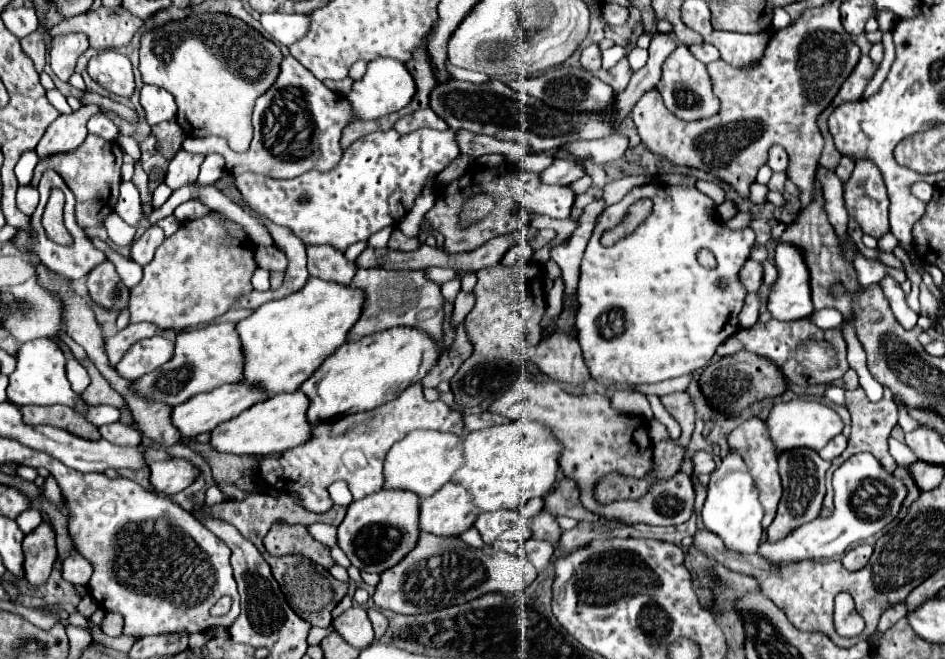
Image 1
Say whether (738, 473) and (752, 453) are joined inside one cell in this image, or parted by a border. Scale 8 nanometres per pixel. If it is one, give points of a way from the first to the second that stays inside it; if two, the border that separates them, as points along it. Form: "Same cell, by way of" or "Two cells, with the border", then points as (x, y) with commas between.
Two cells, with the border (730, 450), (740, 452), (741, 457), (743, 457), (749, 468), (750, 474), (753, 476), (761, 505), (764, 507), (762, 526), (765, 531)

